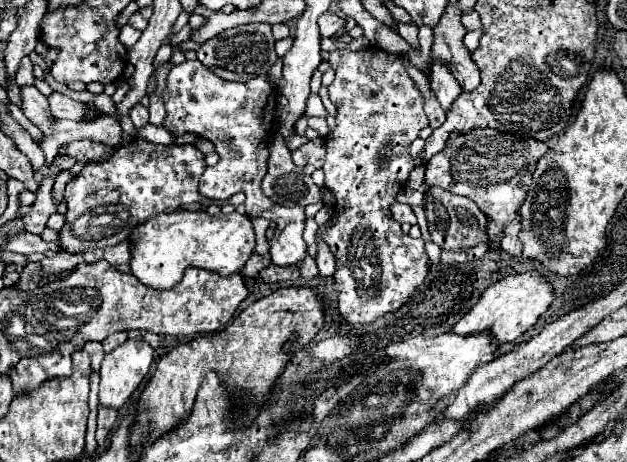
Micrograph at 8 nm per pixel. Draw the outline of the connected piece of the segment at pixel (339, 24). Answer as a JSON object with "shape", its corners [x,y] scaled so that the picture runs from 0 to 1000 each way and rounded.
{"shape":[[[518,26],[518,30],[509,35],[509,65],[512,65],[515,78],[525,78],[525,82],[528,82],[528,78],[537,74],[547,56],[550,56],[550,43],[541,39],[541,35],[531,30],[531,26]]]}

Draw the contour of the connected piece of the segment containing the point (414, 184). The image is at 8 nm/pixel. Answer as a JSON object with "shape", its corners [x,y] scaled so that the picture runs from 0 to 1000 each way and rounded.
{"shape":[[[675,355],[662,359],[662,368],[659,368],[659,372],[652,377],[652,385],[649,385],[649,403],[659,407],[659,411],[665,411],[665,407],[675,398],[675,372],[678,372],[678,359],[675,359]]]}

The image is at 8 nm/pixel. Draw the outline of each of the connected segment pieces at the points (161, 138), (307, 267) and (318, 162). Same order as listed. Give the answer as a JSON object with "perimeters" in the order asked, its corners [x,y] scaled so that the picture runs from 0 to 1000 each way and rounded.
{"perimeters":[[[[234,268],[234,273],[222,277],[215,299],[228,299],[234,307],[257,307],[257,312],[273,312],[279,303],[276,290],[266,286],[260,273],[244,273],[244,268]]],[[[490,545],[490,554],[486,554],[474,576],[480,580],[480,597],[483,597],[483,602],[499,602],[499,597],[509,593],[506,571],[502,571],[502,558],[496,558],[493,545]]],[[[506,299],[506,303],[496,303],[490,312],[483,312],[480,320],[467,325],[464,329],[467,338],[467,351],[474,359],[490,359],[490,355],[499,355],[502,364],[512,364],[515,359],[515,346],[518,346],[518,320],[515,320],[515,303]]]]}

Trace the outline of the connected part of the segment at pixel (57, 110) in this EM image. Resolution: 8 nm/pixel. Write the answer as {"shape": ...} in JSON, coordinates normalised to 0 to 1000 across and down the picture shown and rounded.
{"shape":[[[85,199],[78,208],[78,234],[88,255],[107,255],[107,260],[129,260],[139,242],[139,234],[129,221],[120,221],[94,199]]]}

